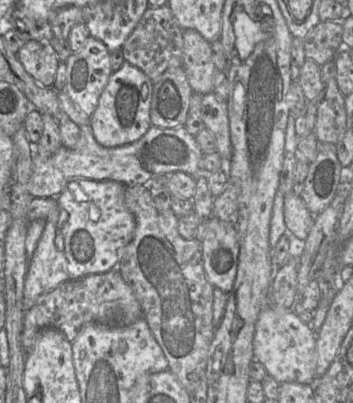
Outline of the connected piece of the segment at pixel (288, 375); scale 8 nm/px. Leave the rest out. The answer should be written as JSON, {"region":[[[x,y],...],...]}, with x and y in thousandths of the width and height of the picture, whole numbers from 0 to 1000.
{"region":[[[759,752],[734,777],[717,841],[720,893],[751,911],[759,931],[771,933],[790,953],[839,948],[890,955],[895,940],[898,871],[895,826],[878,806],[861,801],[830,769],[805,762],[779,764]]]}

